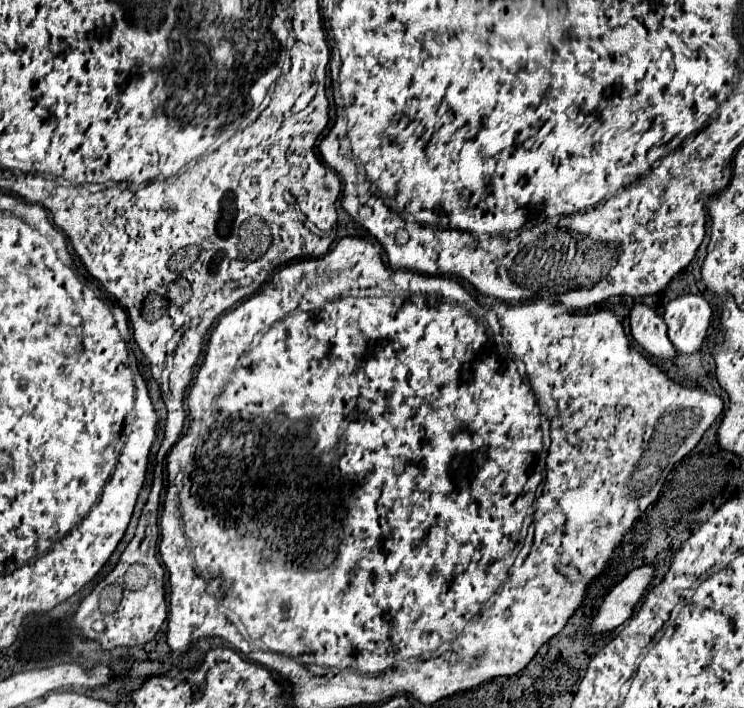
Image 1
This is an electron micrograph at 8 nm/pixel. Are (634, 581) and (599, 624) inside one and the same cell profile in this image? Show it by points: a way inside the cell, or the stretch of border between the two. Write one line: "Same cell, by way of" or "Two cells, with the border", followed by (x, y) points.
Same cell, by way of (619, 603)

